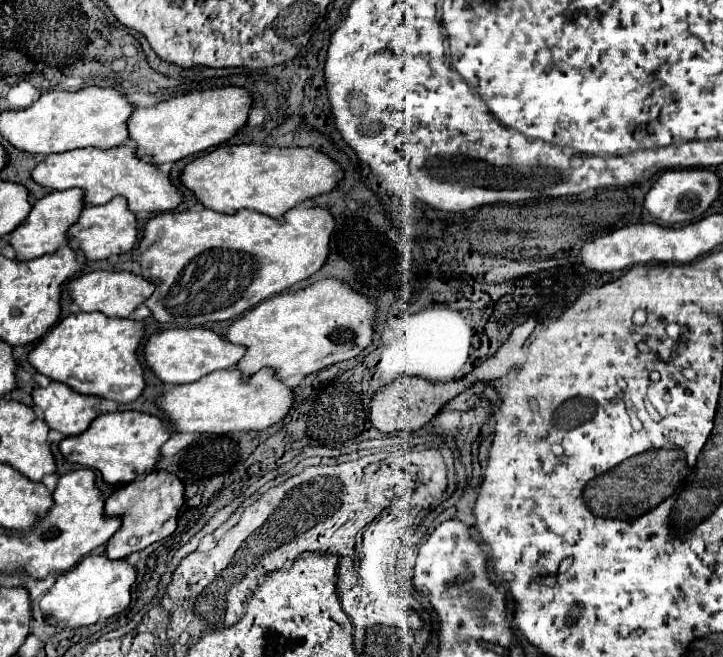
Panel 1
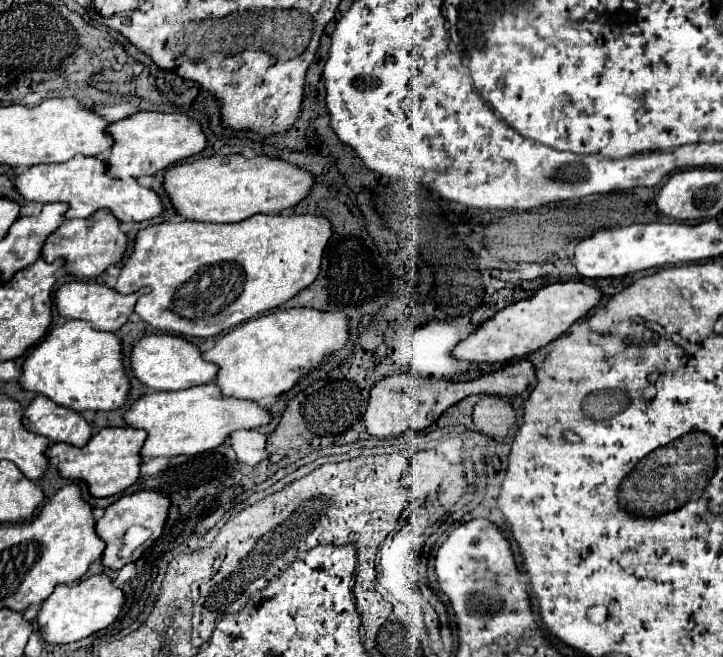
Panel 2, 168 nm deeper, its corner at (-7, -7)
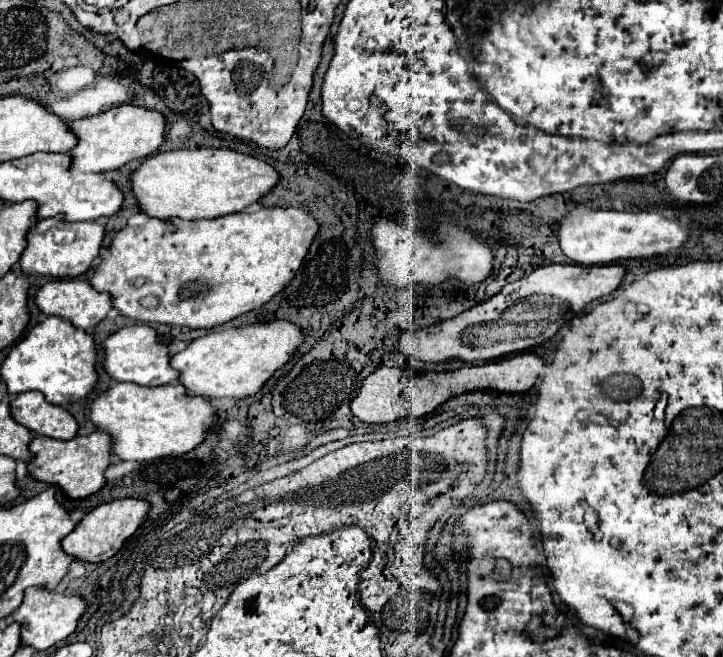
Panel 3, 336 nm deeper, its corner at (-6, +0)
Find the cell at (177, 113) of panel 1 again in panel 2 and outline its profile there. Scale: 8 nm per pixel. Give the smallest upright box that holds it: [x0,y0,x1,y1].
[105,111,207,179]

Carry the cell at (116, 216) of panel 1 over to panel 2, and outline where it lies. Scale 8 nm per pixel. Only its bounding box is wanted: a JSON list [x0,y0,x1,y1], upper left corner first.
[41,211,127,277]

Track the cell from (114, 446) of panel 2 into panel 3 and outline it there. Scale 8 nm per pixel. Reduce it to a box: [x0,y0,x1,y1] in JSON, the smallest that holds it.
[26,432,112,500]

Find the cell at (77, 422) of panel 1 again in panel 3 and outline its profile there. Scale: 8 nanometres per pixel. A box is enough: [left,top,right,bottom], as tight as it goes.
[10,392,78,440]

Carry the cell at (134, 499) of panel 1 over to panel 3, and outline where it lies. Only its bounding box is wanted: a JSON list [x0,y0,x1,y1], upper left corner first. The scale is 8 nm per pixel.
[60,498,148,562]

